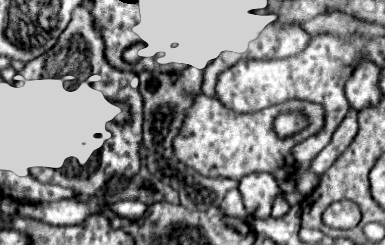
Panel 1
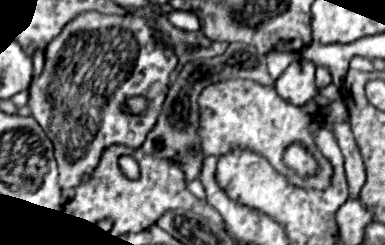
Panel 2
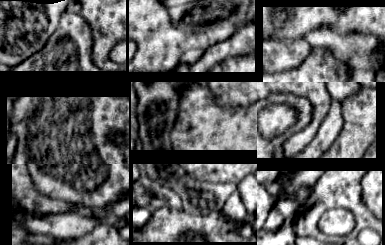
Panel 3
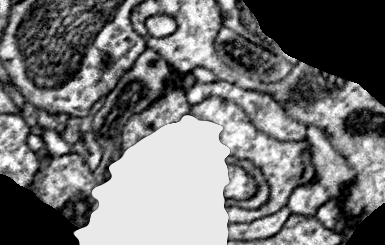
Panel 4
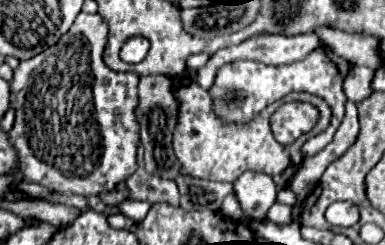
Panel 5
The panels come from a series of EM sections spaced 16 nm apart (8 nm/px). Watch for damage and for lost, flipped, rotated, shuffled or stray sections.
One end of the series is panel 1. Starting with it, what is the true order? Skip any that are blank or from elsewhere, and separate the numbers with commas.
1, 2, 3, 4, 5

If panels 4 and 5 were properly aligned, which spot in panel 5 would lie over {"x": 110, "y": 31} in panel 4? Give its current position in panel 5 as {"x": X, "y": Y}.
{"x": 100, "y": 88}

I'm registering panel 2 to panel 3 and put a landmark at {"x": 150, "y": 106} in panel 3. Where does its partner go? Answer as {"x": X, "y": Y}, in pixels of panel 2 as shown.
{"x": 169, "y": 121}

